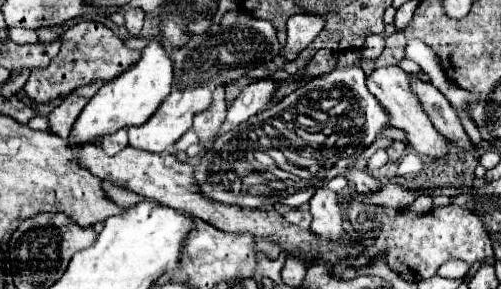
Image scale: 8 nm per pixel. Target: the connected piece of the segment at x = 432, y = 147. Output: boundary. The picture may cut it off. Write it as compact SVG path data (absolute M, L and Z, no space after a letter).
M385 66L385 68L377 68L371 76L367 76L367 88L379 100L383 110L389 114L389 124L407 134L405 142L413 150L417 150L419 154L425 154L429 158L447 158L451 154L449 140L435 130L433 122L423 112L423 106L421 106L419 98L409 88L409 80L407 78L409 78L409 74L405 74L399 66Z

